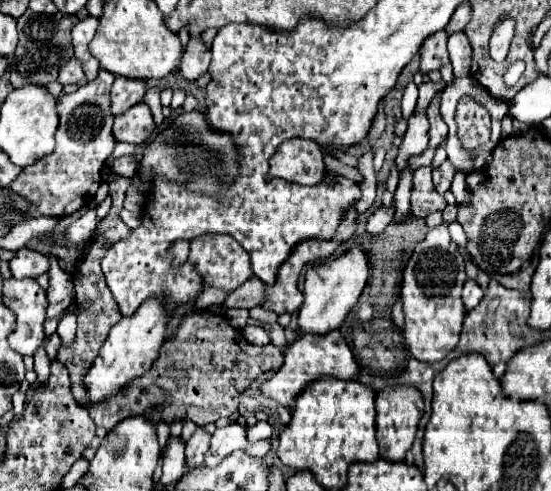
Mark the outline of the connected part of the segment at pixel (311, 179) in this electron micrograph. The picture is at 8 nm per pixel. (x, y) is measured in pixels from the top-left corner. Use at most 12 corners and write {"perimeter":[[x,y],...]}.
{"perimeter":[[283,142],[269,164],[279,178],[309,186],[325,172],[321,148]]}

